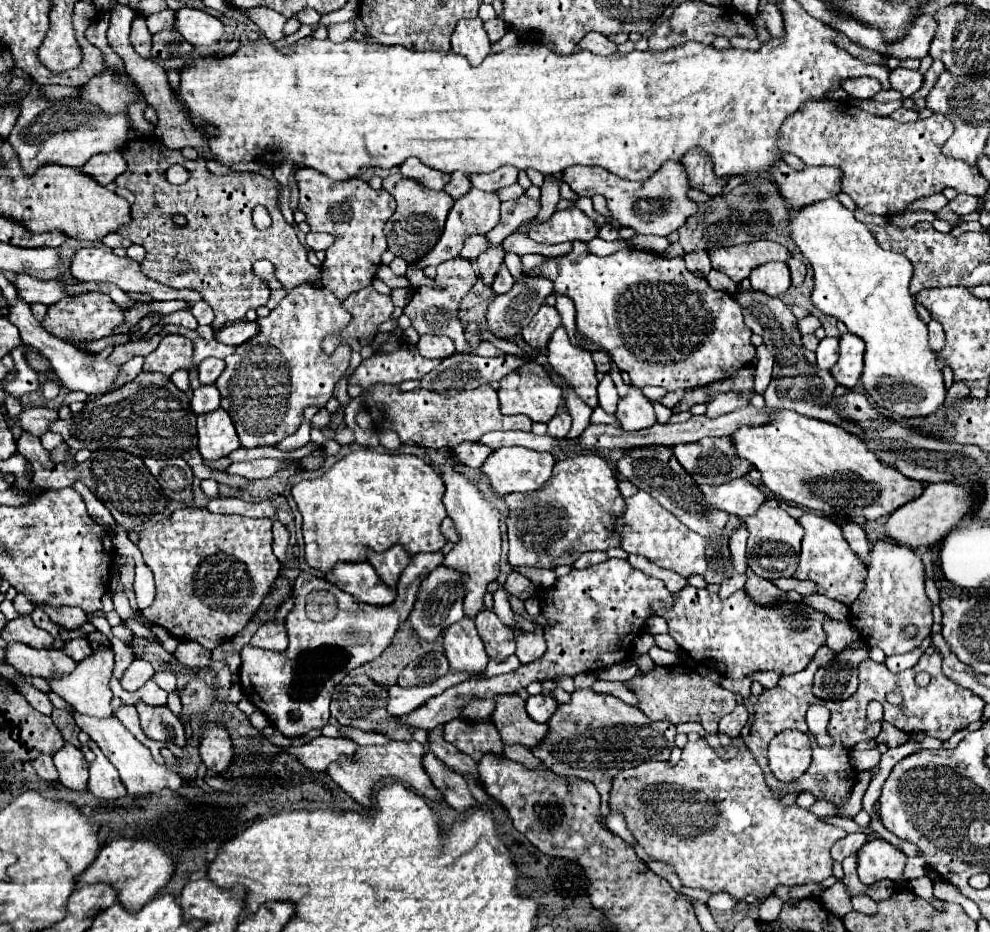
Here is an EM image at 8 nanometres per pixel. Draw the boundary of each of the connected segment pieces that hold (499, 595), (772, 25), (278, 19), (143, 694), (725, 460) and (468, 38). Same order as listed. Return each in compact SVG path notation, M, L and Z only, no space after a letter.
M504 588L494 594L494 614L496 614L506 626L510 626L510 630L514 630L516 634L520 634L522 630L520 630L520 628L516 626L516 622L514 622L514 612L510 610L508 596L510 596L510 594L508 594Z
M766 4L765 8L760 10L758 15L764 21L765 28L772 37L781 37L785 35L783 18L775 4Z
M250 8L250 10L240 10L242 14L246 14L266 38L284 38L284 24L286 18L270 8Z
M110 680L110 688L114 692L114 696L122 698L124 704L130 704L134 706L136 702L144 702L148 706L166 706L168 702L168 692L162 690L154 680L148 680L138 692L126 692L118 680Z
M702 438L700 442L678 444L672 450L698 484L734 480L746 476L752 468L748 460L742 460L736 454L730 438Z
M480 18L458 22L452 34L452 52L462 54L470 66L478 66L490 54L490 40Z

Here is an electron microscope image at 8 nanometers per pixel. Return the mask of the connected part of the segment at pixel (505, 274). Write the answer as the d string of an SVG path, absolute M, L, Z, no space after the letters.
M504 264L504 266L500 268L500 272L498 272L498 276L494 278L492 290L494 290L496 294L504 294L504 292L508 292L512 286L514 286L514 278L512 278L512 274L508 272L508 268L506 268L506 264Z

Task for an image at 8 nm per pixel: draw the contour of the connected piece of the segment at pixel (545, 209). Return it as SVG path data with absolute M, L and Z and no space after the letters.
M550 176L542 184L542 210L536 216L536 222L546 222L554 214L558 200L560 200L560 178Z

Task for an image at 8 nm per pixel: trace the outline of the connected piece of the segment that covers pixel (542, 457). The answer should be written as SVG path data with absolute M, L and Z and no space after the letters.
M512 446L512 448L494 450L488 456L488 462L484 462L484 466L480 470L486 474L492 492L500 494L500 496L506 496L508 492L538 490L550 478L552 466L554 466L554 456L550 452L536 452L536 450L530 450L530 448Z

